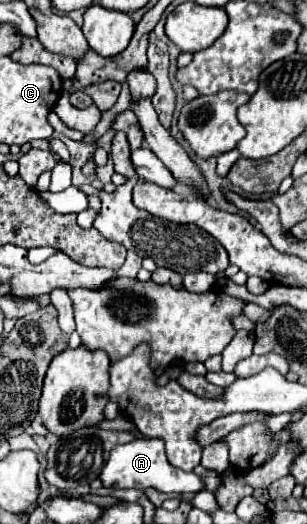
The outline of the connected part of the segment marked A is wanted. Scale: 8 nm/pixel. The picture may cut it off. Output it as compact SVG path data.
M137 438L129 444L115 446L99 478L105 488L139 488L139 490L155 488L159 492L175 492L175 494L183 494L183 492L195 494L205 490L201 476L197 476L195 472L177 470L167 462L165 444L159 438Z

